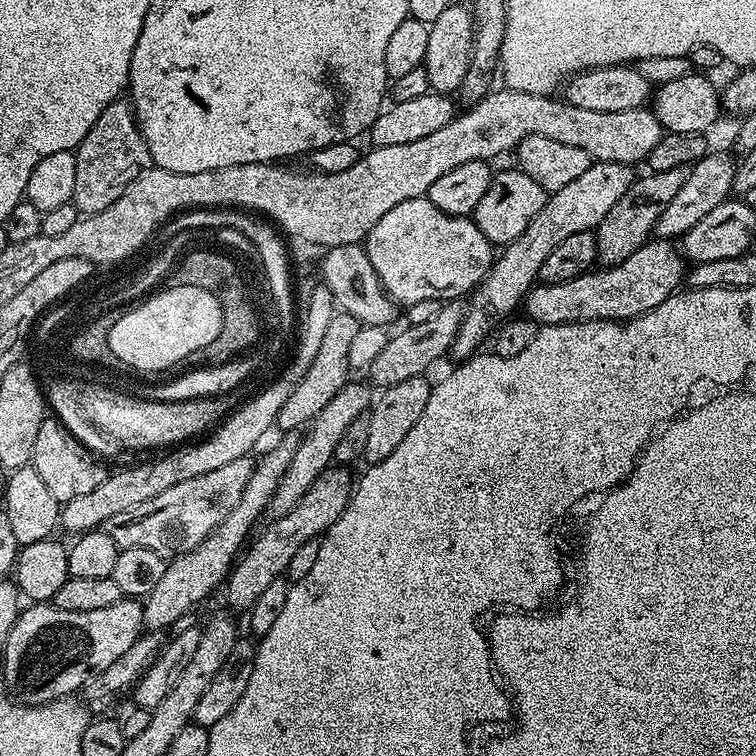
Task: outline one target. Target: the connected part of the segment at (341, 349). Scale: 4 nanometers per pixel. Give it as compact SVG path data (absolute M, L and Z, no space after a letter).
M340 310L330 318L330 326L326 326L326 335L322 337L322 343L318 346L318 354L314 354L314 362L310 362L310 370L302 374L294 390L290 390L290 398L286 398L282 410L278 410L278 418L275 422L277 429L292 432L295 428L303 429L311 424L315 416L322 414L326 402L330 402L330 398L334 398L334 394L338 394L338 390L342 390L345 384L349 383L350 346L360 328L361 323L350 313Z

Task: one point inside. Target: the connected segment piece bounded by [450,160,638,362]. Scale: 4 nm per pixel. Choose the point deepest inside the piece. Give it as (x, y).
(580, 207)

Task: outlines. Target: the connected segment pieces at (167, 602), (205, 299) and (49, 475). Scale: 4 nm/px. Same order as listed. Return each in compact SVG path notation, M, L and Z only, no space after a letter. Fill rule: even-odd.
M291 447L276 448L273 452L266 453L260 461L257 459L250 474L250 482L246 482L246 490L242 490L242 498L238 506L234 506L232 513L198 546L168 560L166 574L162 574L158 586L154 586L154 590L150 590L150 594L142 600L145 629L165 630L171 624L179 625L179 620L191 608L198 607L219 584L223 585L227 581L232 565L236 563L249 539L248 531L251 530L252 523L260 515L265 515L270 498L278 488L286 466L292 461L292 454Z
M168 286L164 290L121 311L119 321L114 322L114 330L109 334L116 359L128 360L129 366L140 373L164 372L195 352L196 355L203 353L222 330L223 307L215 293L196 286Z
M46 418L42 426L38 426L38 439L34 442L30 466L38 470L38 478L42 478L42 483L48 487L50 494L54 494L56 500L73 500L102 486L109 469L103 468L99 463L101 461L98 456L83 445L58 419Z

